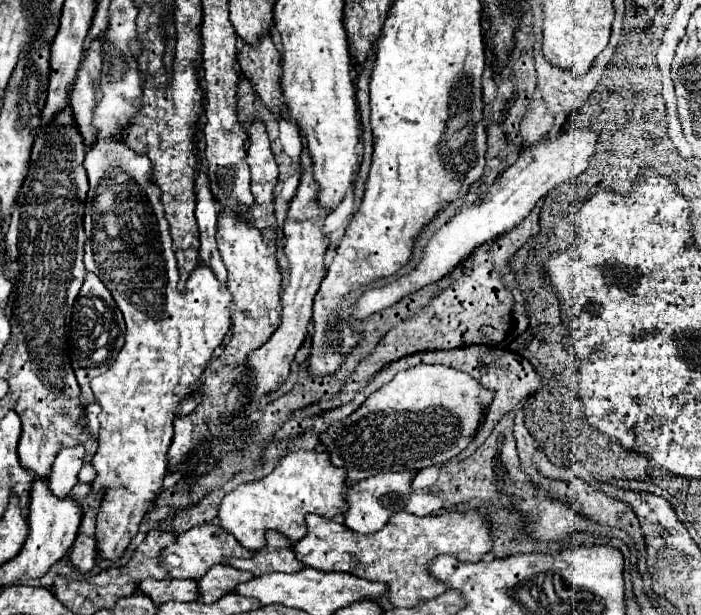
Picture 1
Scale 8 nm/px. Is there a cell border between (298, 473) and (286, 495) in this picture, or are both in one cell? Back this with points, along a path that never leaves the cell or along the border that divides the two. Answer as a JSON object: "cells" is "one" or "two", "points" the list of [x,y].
{"cells":"one","points":[[293,484]]}

